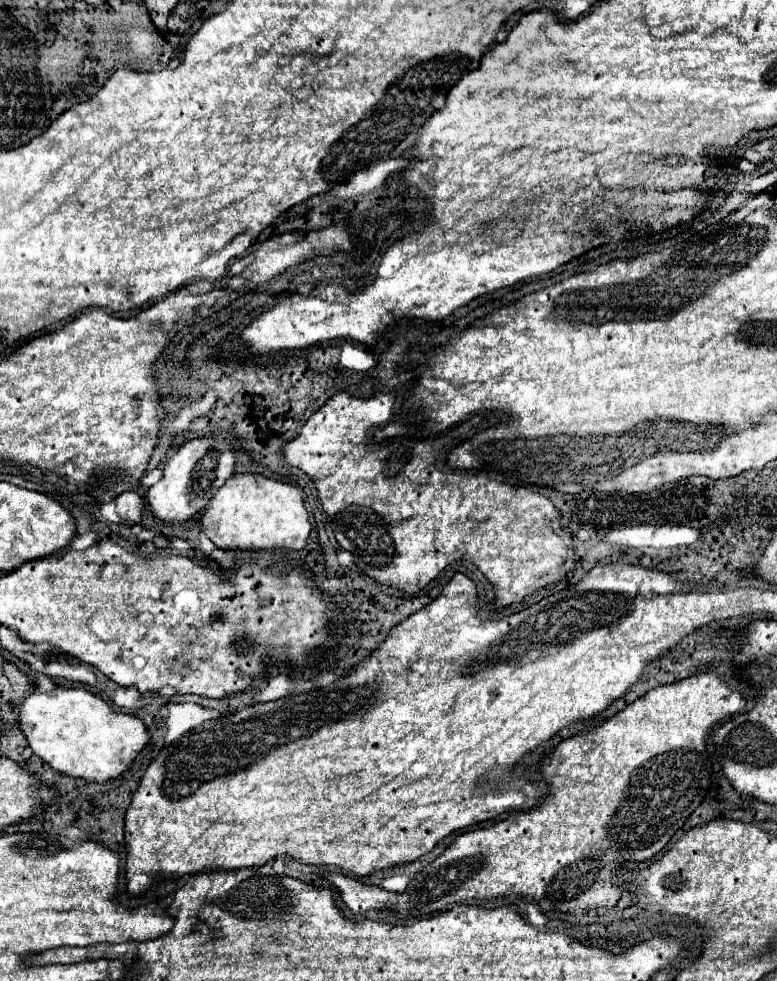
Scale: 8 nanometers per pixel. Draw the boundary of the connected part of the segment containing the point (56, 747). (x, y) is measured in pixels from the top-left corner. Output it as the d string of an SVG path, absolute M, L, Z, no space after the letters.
M55 686L49 692L35 690L23 700L17 720L19 720L19 730L25 734L31 750L41 760L45 760L53 770L61 774L67 774L73 778L85 778L91 782L105 782L125 772L135 760L135 756L143 750L143 746L149 742L149 732L139 718L125 712L111 710L105 700L101 700L99 696L91 694L85 688Z

